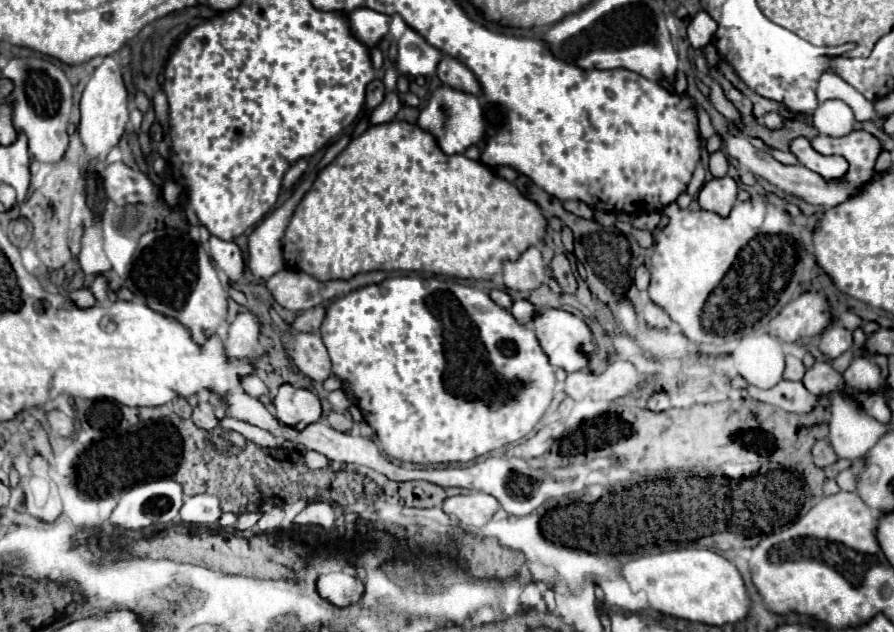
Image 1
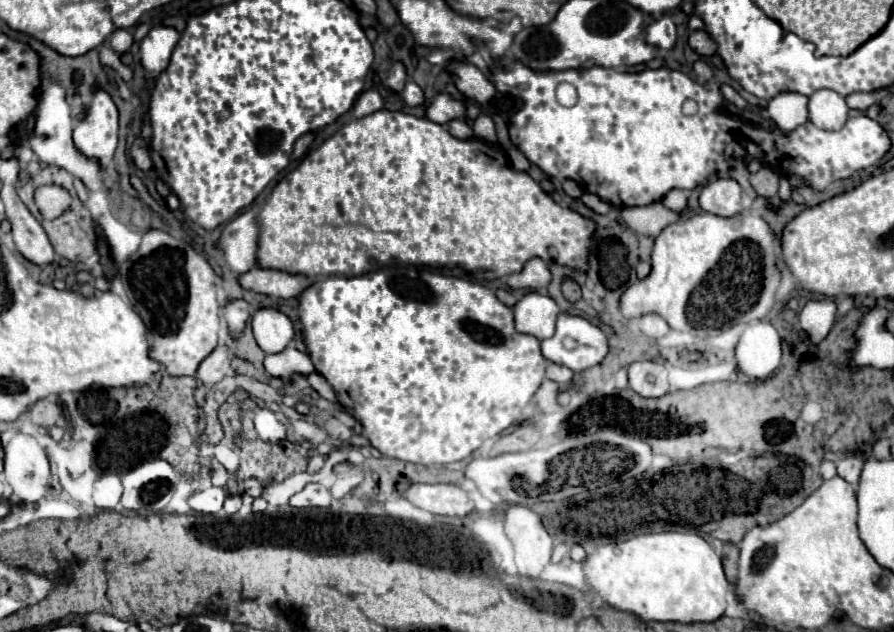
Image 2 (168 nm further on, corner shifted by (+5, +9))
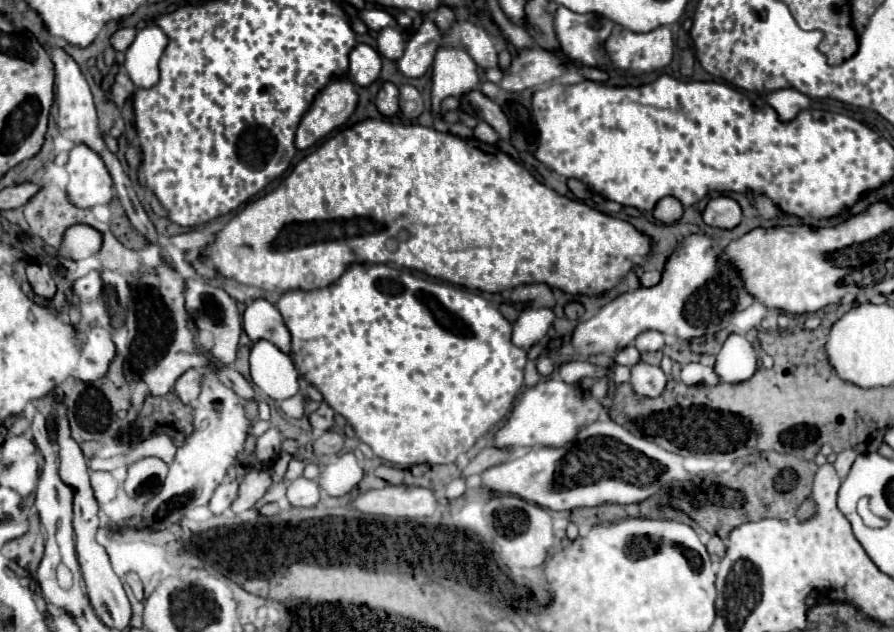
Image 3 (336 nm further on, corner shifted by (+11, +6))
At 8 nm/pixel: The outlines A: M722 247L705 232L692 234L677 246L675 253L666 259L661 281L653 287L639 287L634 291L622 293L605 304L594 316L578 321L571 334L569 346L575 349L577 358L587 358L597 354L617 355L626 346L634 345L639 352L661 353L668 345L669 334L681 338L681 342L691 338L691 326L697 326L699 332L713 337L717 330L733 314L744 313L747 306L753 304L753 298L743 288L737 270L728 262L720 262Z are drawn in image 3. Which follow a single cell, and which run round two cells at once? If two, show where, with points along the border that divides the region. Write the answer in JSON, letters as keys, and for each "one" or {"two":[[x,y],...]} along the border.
{"A":{"two":[[666,336],[660,331],[648,329],[633,341],[634,344]]}}

